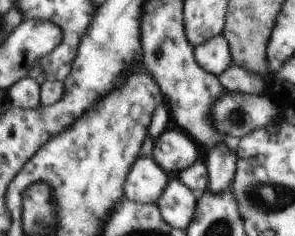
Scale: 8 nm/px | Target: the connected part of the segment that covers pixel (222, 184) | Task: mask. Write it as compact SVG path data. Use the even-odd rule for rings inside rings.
M227 142L216 145L207 156L208 185L210 193L222 193L230 188L236 174L236 153L233 144Z

